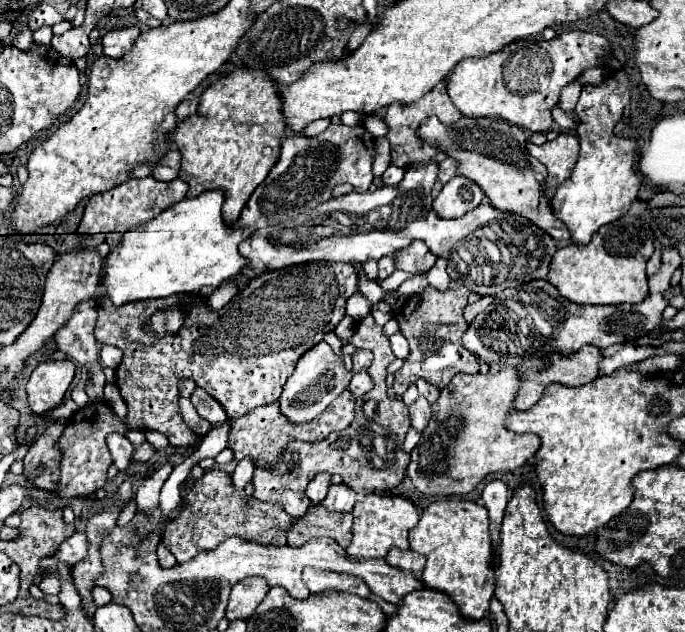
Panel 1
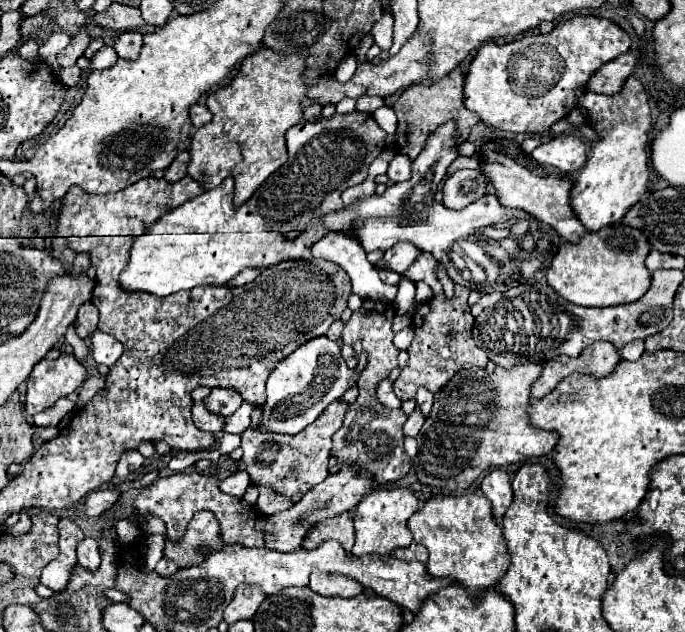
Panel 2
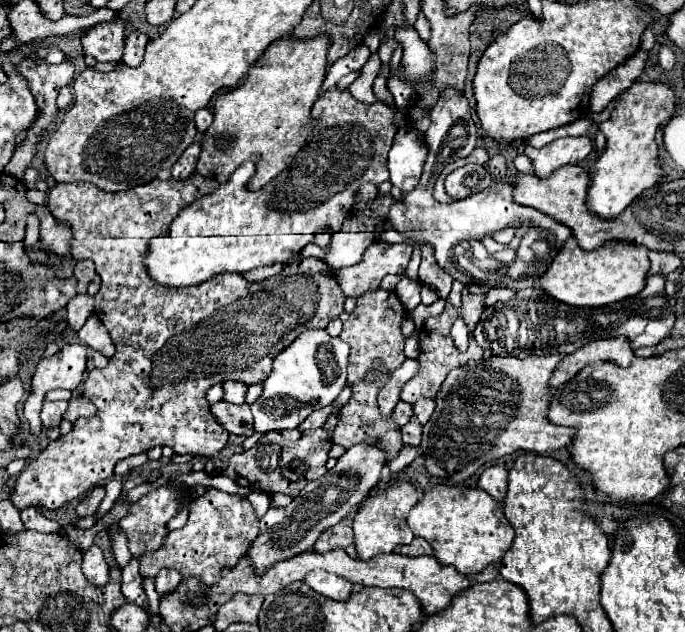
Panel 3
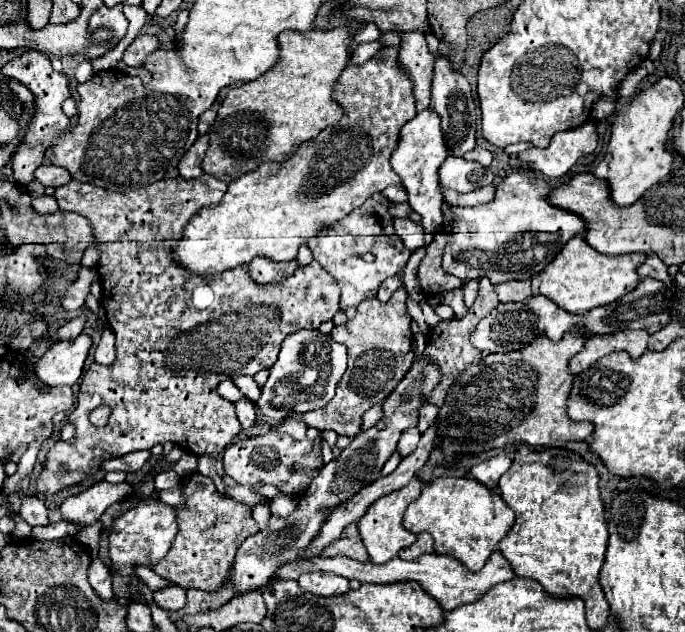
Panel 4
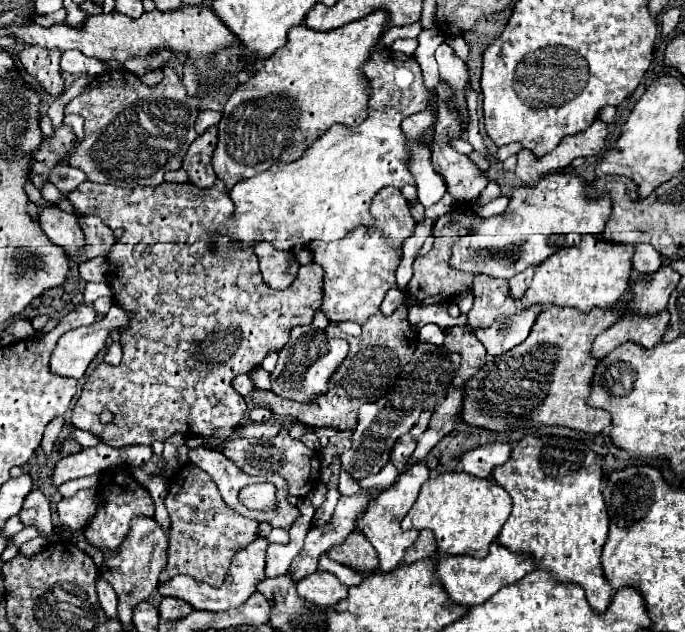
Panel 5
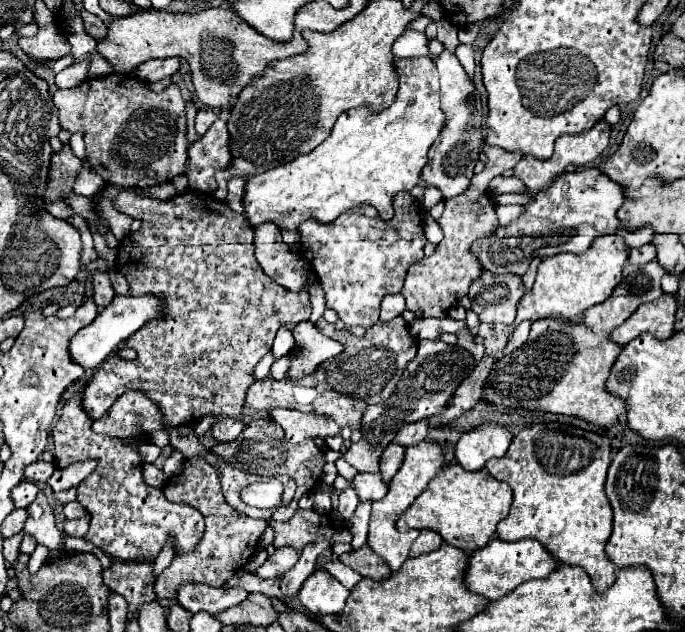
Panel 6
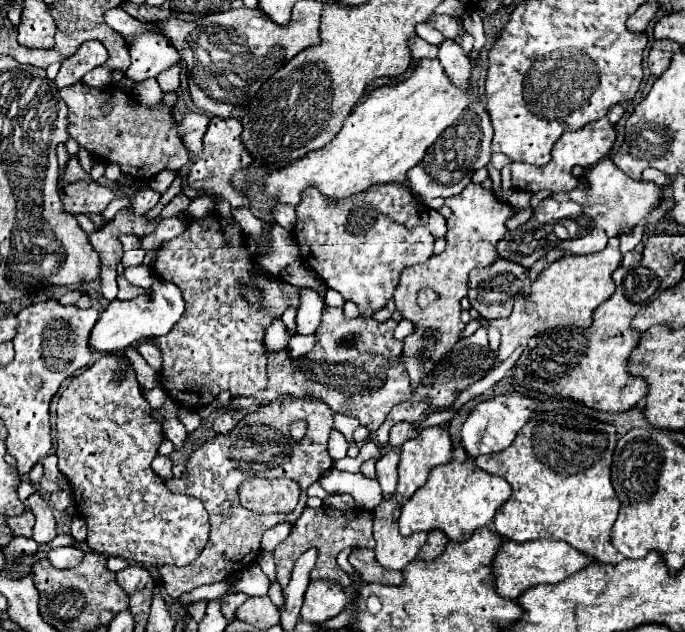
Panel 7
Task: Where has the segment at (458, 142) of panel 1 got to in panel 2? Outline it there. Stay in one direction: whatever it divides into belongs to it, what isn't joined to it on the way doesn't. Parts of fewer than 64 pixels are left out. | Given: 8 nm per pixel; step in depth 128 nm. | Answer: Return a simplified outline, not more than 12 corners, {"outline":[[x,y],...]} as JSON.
{"outline":[[512,138],[486,142],[484,176],[500,204],[526,210],[566,242],[588,234],[574,180],[538,174]]}

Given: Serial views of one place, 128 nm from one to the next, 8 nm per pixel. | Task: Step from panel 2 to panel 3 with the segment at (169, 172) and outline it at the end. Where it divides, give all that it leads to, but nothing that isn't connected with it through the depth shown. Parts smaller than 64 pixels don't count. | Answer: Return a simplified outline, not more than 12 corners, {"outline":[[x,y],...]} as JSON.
{"outline":[[200,142],[190,144],[172,168],[174,180],[194,174]]}

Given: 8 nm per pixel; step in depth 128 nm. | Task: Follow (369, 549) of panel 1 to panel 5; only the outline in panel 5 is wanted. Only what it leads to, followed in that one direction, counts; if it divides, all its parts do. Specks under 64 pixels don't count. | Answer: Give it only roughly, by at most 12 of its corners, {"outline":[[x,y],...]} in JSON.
{"outline":[[410,464],[374,498],[360,528],[376,548],[380,570],[394,570],[418,531],[400,528],[430,478]]}

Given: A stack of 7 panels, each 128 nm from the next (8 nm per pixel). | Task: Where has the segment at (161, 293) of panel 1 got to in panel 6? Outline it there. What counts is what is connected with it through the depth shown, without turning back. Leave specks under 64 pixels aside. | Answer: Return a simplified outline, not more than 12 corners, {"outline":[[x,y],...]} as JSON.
{"outline":[[398,58],[384,112],[248,178],[250,226],[394,216],[446,122],[430,58]]}

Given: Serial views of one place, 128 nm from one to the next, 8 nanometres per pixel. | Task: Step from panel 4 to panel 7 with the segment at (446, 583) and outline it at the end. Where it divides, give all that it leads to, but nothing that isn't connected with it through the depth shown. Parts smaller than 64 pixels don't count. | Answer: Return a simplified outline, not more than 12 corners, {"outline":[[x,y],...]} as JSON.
{"outline":[[508,542],[500,596],[562,582],[594,560],[564,542]]}

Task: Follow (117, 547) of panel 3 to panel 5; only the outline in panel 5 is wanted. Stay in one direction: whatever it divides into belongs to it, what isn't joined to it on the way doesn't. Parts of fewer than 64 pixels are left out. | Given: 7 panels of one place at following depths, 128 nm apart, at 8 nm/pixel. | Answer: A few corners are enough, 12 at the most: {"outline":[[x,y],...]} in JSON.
{"outline":[[258,537],[232,558],[220,588],[174,576],[162,596],[194,610],[244,604],[266,578],[268,541]]}

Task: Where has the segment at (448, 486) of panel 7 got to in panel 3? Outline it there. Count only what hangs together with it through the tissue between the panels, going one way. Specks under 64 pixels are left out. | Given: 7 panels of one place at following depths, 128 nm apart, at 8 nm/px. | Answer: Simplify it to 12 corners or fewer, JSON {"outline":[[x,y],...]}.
{"outline":[[436,484],[410,510],[440,562],[478,574],[514,540],[488,492]]}

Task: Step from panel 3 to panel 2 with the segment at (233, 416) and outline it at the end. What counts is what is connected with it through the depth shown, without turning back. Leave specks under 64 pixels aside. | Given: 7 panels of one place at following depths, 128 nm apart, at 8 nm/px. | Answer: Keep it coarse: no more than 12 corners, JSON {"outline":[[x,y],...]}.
{"outline":[[194,402],[192,416],[200,430],[220,434],[226,418]]}

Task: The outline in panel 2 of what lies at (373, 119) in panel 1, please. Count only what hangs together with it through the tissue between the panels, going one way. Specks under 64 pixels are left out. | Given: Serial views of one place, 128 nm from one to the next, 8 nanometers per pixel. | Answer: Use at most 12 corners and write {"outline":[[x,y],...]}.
{"outline":[[392,106],[374,112],[378,126],[390,136],[396,134],[398,118]]}

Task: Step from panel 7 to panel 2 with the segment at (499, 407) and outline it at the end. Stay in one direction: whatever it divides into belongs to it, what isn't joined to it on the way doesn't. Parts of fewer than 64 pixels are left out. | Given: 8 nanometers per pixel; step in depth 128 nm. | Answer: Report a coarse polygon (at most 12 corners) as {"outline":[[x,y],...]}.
{"outline":[[496,468],[480,484],[500,520],[512,504],[510,476]]}

